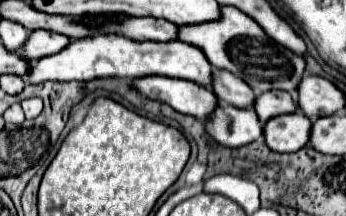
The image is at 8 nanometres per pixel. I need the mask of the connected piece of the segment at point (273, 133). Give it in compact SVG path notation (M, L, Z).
M300 111L268 119L264 125L264 139L276 153L298 151L310 139L310 119Z

